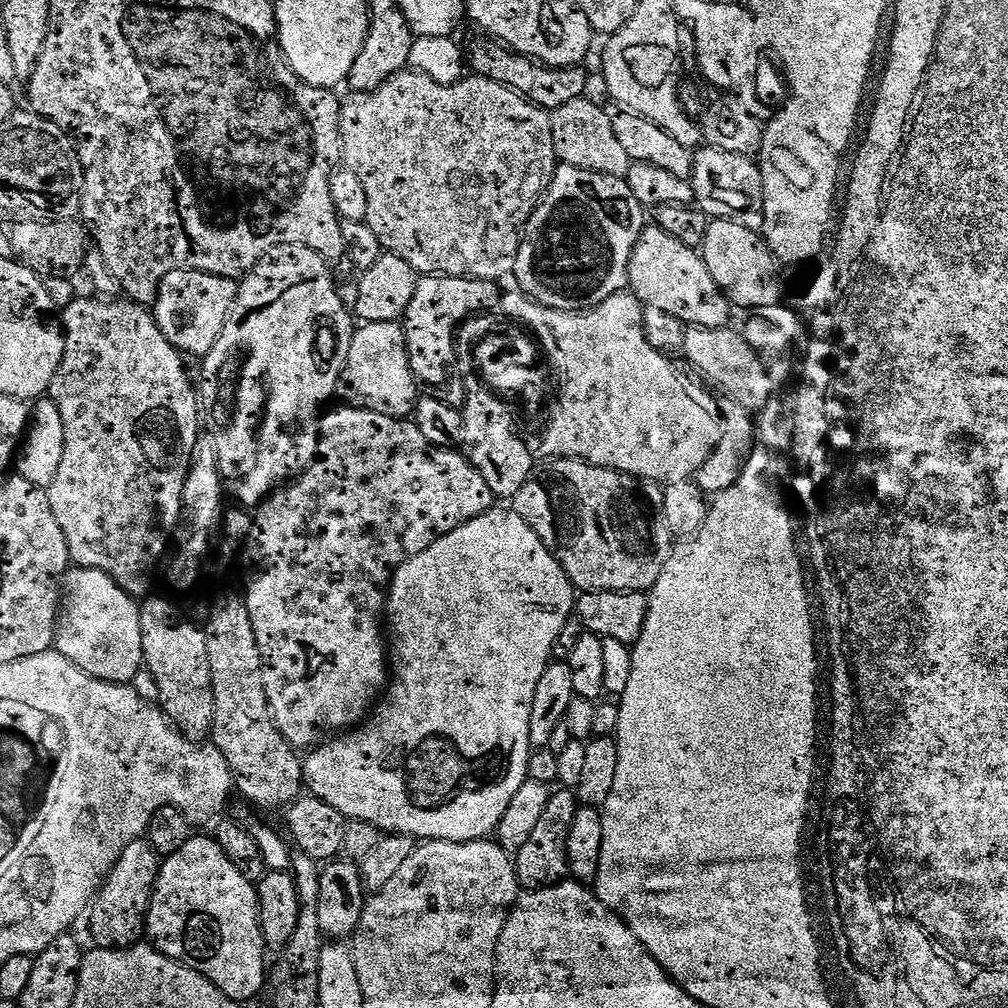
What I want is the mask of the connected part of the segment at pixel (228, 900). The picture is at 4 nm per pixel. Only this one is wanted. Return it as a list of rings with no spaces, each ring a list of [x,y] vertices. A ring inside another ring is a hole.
[[[193,834],[184,845],[173,854],[163,857],[160,872],[156,875],[156,889],[148,907],[146,936],[151,947],[157,948],[171,960],[193,968],[211,984],[218,986],[222,994],[232,1000],[247,1002],[266,988],[266,945],[260,929],[260,897],[253,881],[246,879],[242,870],[222,854],[222,846],[211,835]]]

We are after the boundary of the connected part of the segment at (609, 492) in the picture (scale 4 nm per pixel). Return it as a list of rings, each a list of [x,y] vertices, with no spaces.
[[[545,459],[535,465],[529,477],[526,478],[525,485],[518,490],[514,497],[514,510],[531,526],[534,534],[538,534],[538,538],[542,538],[544,545],[556,553],[556,560],[564,567],[565,574],[581,593],[598,591],[647,593],[658,582],[658,574],[662,574],[662,570],[666,566],[664,552],[660,552],[660,548],[656,548],[656,529],[660,525],[652,523],[652,512],[648,512],[648,504],[644,504],[644,496],[640,496],[640,488],[636,488],[636,484],[632,484],[632,476],[625,472],[587,464],[584,460]]]

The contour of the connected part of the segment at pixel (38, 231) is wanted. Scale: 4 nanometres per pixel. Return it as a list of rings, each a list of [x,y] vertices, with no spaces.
[[[49,218],[12,224],[8,237],[12,243],[12,256],[44,278],[76,278],[90,255],[89,233],[76,218]]]

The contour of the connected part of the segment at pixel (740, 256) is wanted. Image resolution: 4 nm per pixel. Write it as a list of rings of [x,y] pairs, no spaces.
[[[713,219],[705,230],[702,255],[714,282],[737,309],[757,310],[781,303],[781,265],[760,232],[750,230],[733,220]]]

